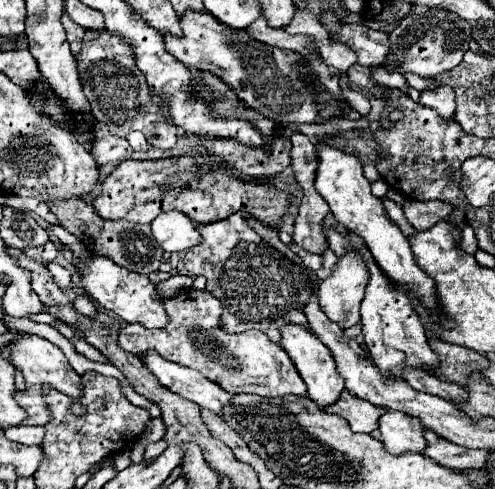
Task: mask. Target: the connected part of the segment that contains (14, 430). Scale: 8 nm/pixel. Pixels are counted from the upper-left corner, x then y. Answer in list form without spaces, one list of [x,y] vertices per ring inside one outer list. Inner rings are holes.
[[[12,426],[6,430],[6,436],[10,440],[24,445],[41,445],[45,436],[45,428],[40,426]]]

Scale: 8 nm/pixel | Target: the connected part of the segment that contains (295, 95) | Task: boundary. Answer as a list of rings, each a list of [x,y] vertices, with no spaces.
[[[184,12],[180,16],[180,28],[182,36],[164,34],[166,50],[188,68],[200,68],[220,76],[250,108],[260,110],[266,118],[278,124],[304,124],[324,122],[332,116],[340,116],[334,100],[326,92],[324,96],[314,96],[312,88],[302,82],[300,74],[292,68],[292,64],[298,60],[292,52],[262,44],[246,30],[228,28],[210,16],[210,12]]]

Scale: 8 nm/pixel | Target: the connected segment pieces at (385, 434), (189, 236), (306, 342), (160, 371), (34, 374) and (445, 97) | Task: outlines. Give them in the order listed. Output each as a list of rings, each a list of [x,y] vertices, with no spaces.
[[[384,410],[378,420],[378,430],[382,434],[384,448],[392,454],[422,452],[426,446],[426,440],[422,436],[424,426],[420,424],[420,420],[404,412]]]
[[[168,210],[154,218],[150,224],[156,242],[164,252],[182,252],[200,242],[196,224],[182,212]]]
[[[284,324],[284,328],[280,328],[280,334],[282,334],[280,346],[288,352],[294,366],[298,368],[302,380],[306,382],[308,396],[318,406],[332,404],[344,390],[344,380],[336,374],[336,366],[334,366],[334,360],[332,360],[332,354],[328,352],[328,348],[324,348],[324,344],[320,344],[320,340],[316,340],[316,336],[312,336],[312,330],[302,324]]]
[[[148,352],[142,358],[142,362],[158,378],[162,386],[216,414],[224,412],[224,404],[228,404],[228,400],[232,400],[234,396],[232,392],[224,392],[224,388],[216,388],[216,384],[200,376],[200,372],[184,368],[180,364],[172,364],[162,356],[158,356],[156,352]]]
[[[16,332],[16,336],[2,348],[2,352],[22,372],[22,376],[24,376],[24,380],[26,380],[28,386],[32,386],[32,384],[48,384],[48,386],[52,386],[52,388],[56,388],[56,390],[72,396],[72,398],[80,396],[80,392],[82,392],[82,380],[80,380],[80,376],[70,368],[64,352],[56,344],[48,342],[46,338],[36,336],[36,334]]]
[[[438,86],[434,90],[424,90],[420,94],[420,104],[430,106],[446,120],[454,120],[454,110],[456,110],[454,100],[456,100],[456,96],[454,96],[452,88],[448,88],[448,86]]]

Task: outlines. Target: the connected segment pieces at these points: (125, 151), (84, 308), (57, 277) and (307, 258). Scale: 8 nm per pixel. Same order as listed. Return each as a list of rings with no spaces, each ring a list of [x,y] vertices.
[[[106,136],[102,140],[94,140],[90,152],[96,158],[98,166],[104,166],[108,162],[118,162],[118,160],[126,160],[132,156],[132,148],[126,142],[126,138],[120,136]]]
[[[88,296],[76,298],[76,300],[74,300],[74,308],[76,308],[76,312],[82,314],[82,316],[88,316],[88,318],[96,318],[96,316],[98,316],[98,310],[96,310],[94,302],[92,302]]]
[[[55,261],[49,262],[46,266],[52,273],[54,281],[61,289],[65,289],[71,284],[72,274],[67,269]]]
[[[290,244],[290,250],[292,250],[292,252],[296,252],[296,254],[302,258],[302,262],[304,262],[310,270],[318,270],[318,268],[322,266],[322,262],[324,262],[324,260],[322,260],[322,256],[318,256],[318,254],[314,256],[314,254],[310,254],[310,252],[302,250],[302,248],[298,248],[296,244]]]

